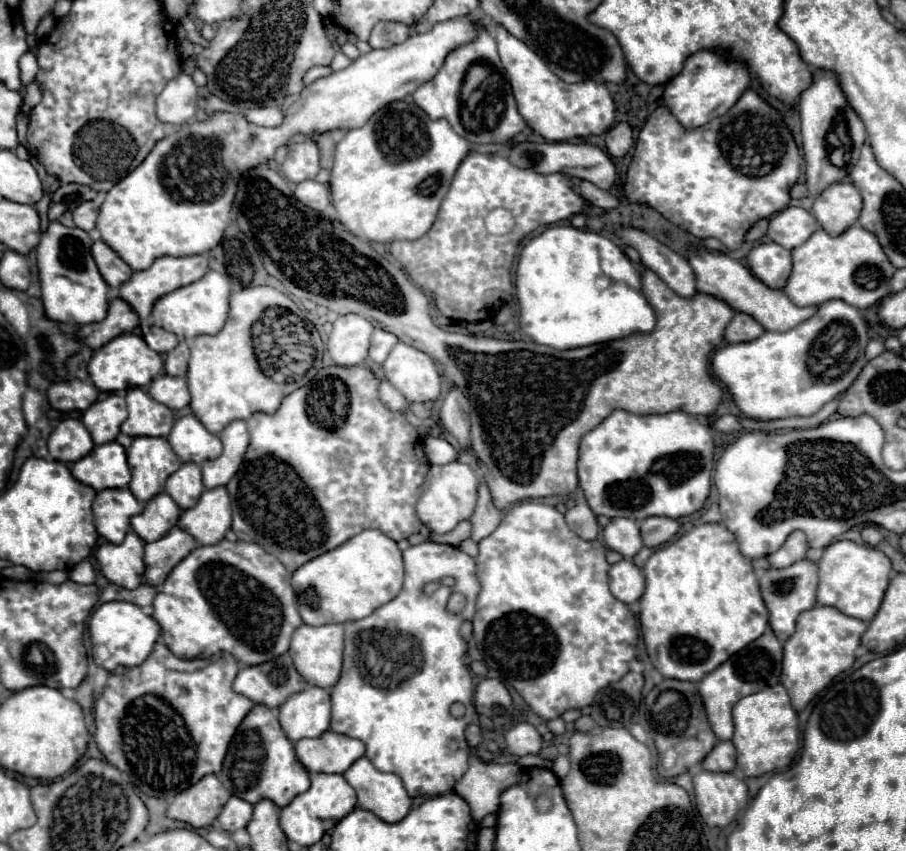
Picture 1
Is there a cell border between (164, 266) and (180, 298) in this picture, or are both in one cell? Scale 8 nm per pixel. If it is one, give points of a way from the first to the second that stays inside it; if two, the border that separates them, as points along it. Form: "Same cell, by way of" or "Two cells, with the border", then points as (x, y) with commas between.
Two cells, with the border (154, 307), (154, 304), (162, 296), (168, 295), (171, 291), (175, 291), (175, 289), (186, 287), (186, 284), (194, 283), (194, 280), (202, 279)

